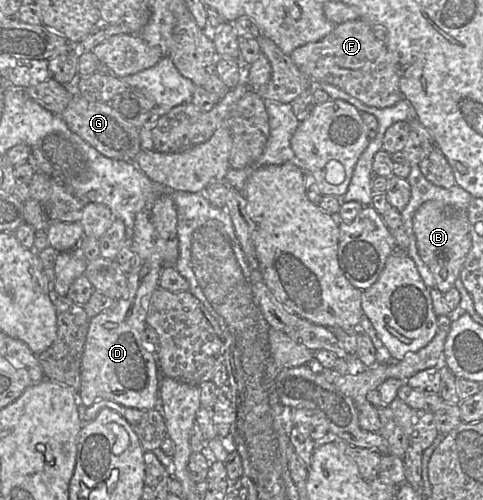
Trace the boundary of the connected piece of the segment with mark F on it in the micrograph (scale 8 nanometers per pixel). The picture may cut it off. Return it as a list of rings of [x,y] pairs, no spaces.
[[[363,19],[335,26],[321,40],[296,48],[290,57],[312,83],[328,83],[336,86],[365,105],[387,108],[404,98],[385,43]]]

